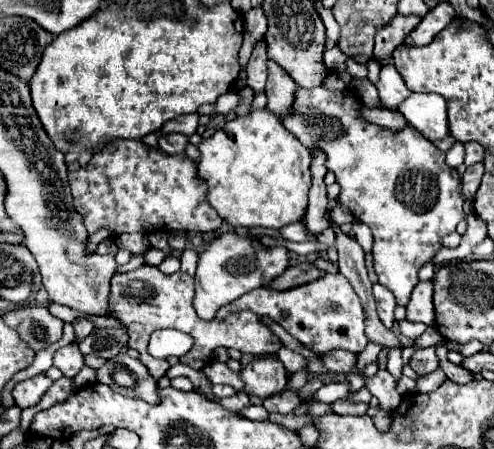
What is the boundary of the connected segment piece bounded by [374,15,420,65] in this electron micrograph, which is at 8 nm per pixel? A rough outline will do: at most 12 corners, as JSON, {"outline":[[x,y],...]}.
{"outline":[[396,15],[380,33],[376,61],[386,65],[418,23],[418,17]]}

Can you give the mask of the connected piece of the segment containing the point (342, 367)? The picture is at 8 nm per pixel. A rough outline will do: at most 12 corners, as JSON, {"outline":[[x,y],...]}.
{"outline":[[344,349],[322,353],[328,371],[350,373],[356,357]]}

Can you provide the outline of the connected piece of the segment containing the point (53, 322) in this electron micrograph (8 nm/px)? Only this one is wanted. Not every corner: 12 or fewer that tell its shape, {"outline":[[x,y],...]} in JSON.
{"outline":[[44,305],[2,315],[34,349],[62,337],[64,321]]}

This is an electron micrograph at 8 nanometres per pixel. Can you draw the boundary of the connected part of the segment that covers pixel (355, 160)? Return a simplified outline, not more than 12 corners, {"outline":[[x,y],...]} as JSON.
{"outline":[[298,85],[280,121],[320,149],[406,305],[464,219],[458,171],[350,89]]}

